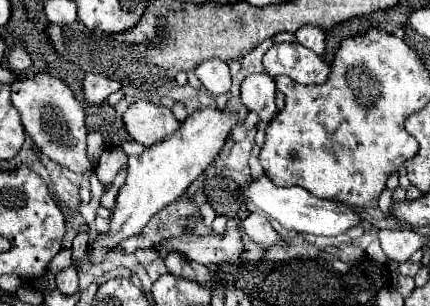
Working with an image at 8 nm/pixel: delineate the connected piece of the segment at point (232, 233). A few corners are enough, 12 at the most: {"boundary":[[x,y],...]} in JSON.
{"boundary":[[240,220],[224,234],[186,234],[162,240],[164,258],[176,250],[204,266],[242,264]]}

